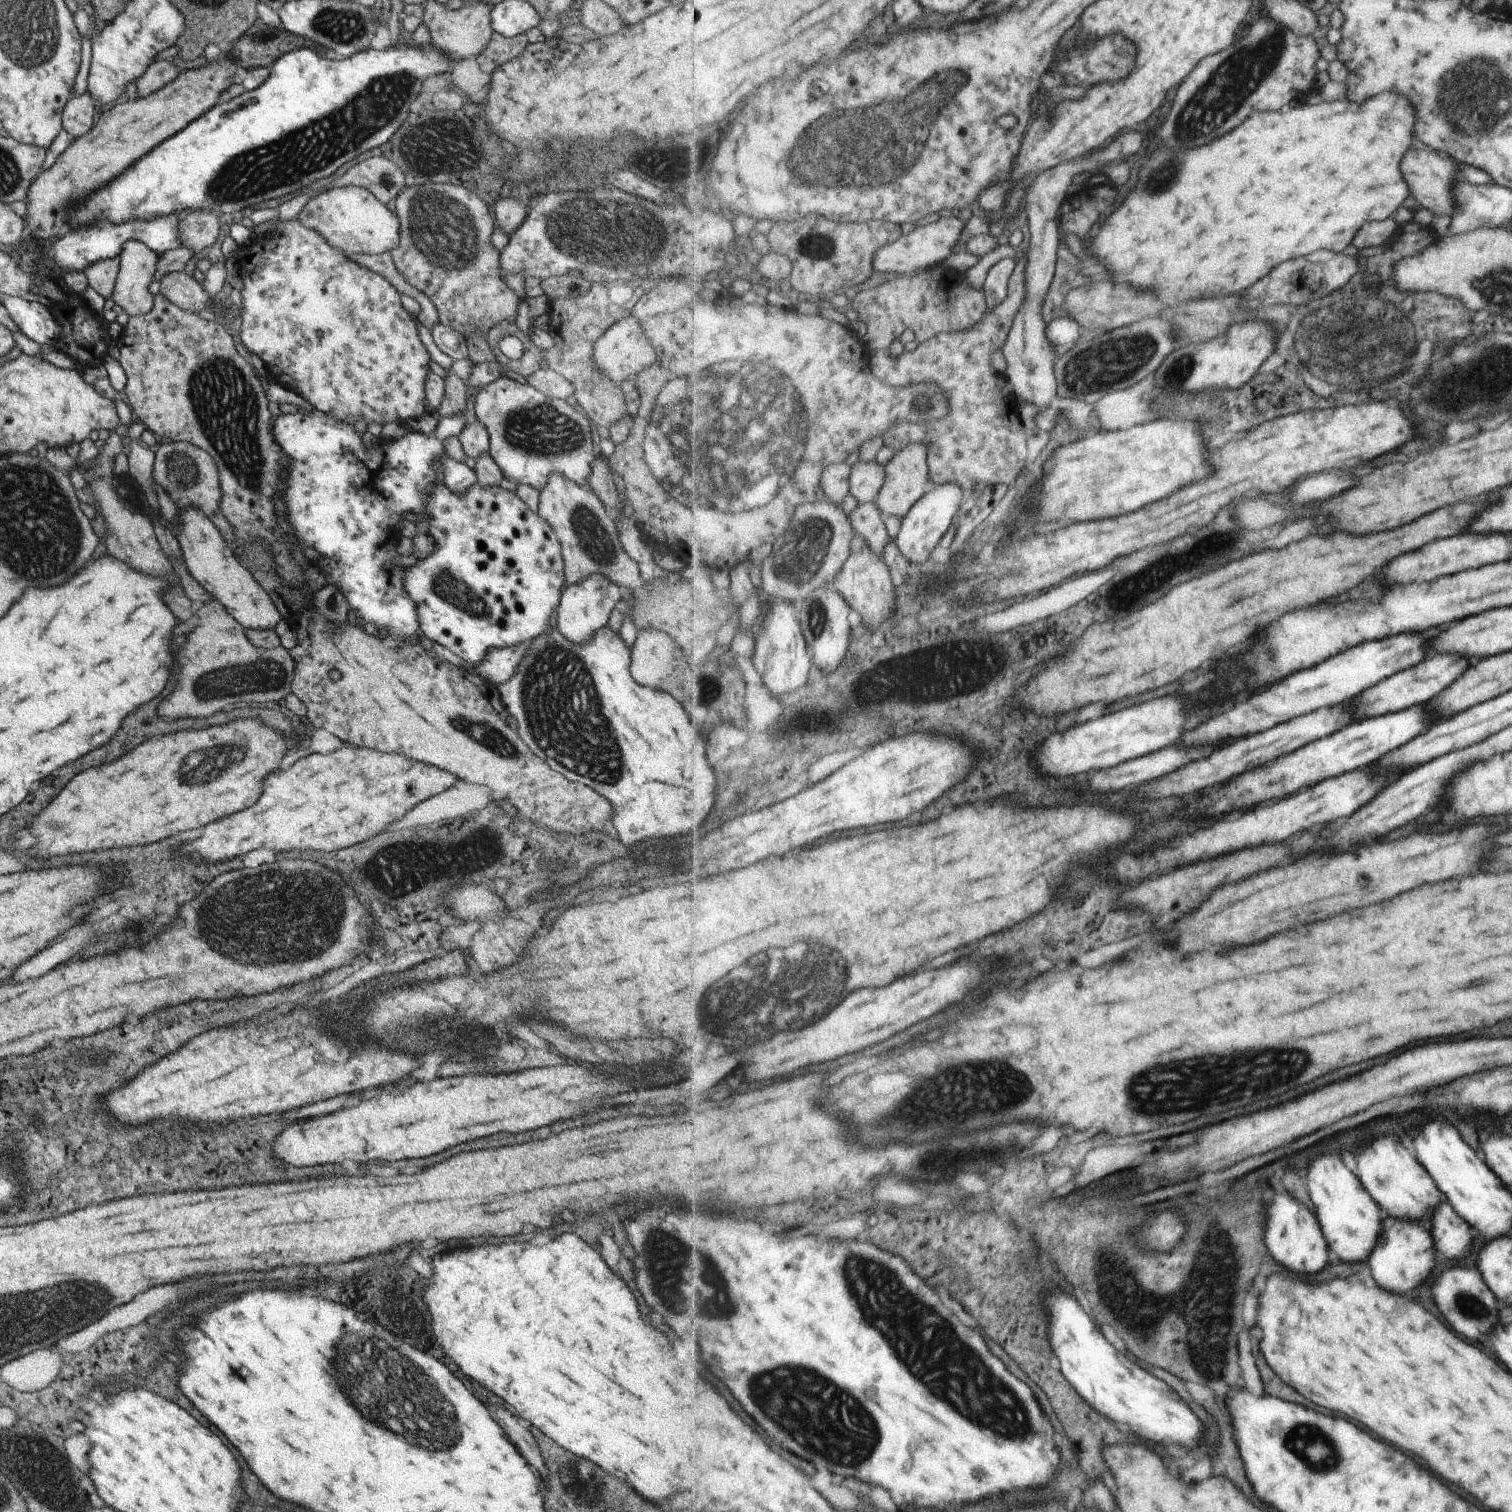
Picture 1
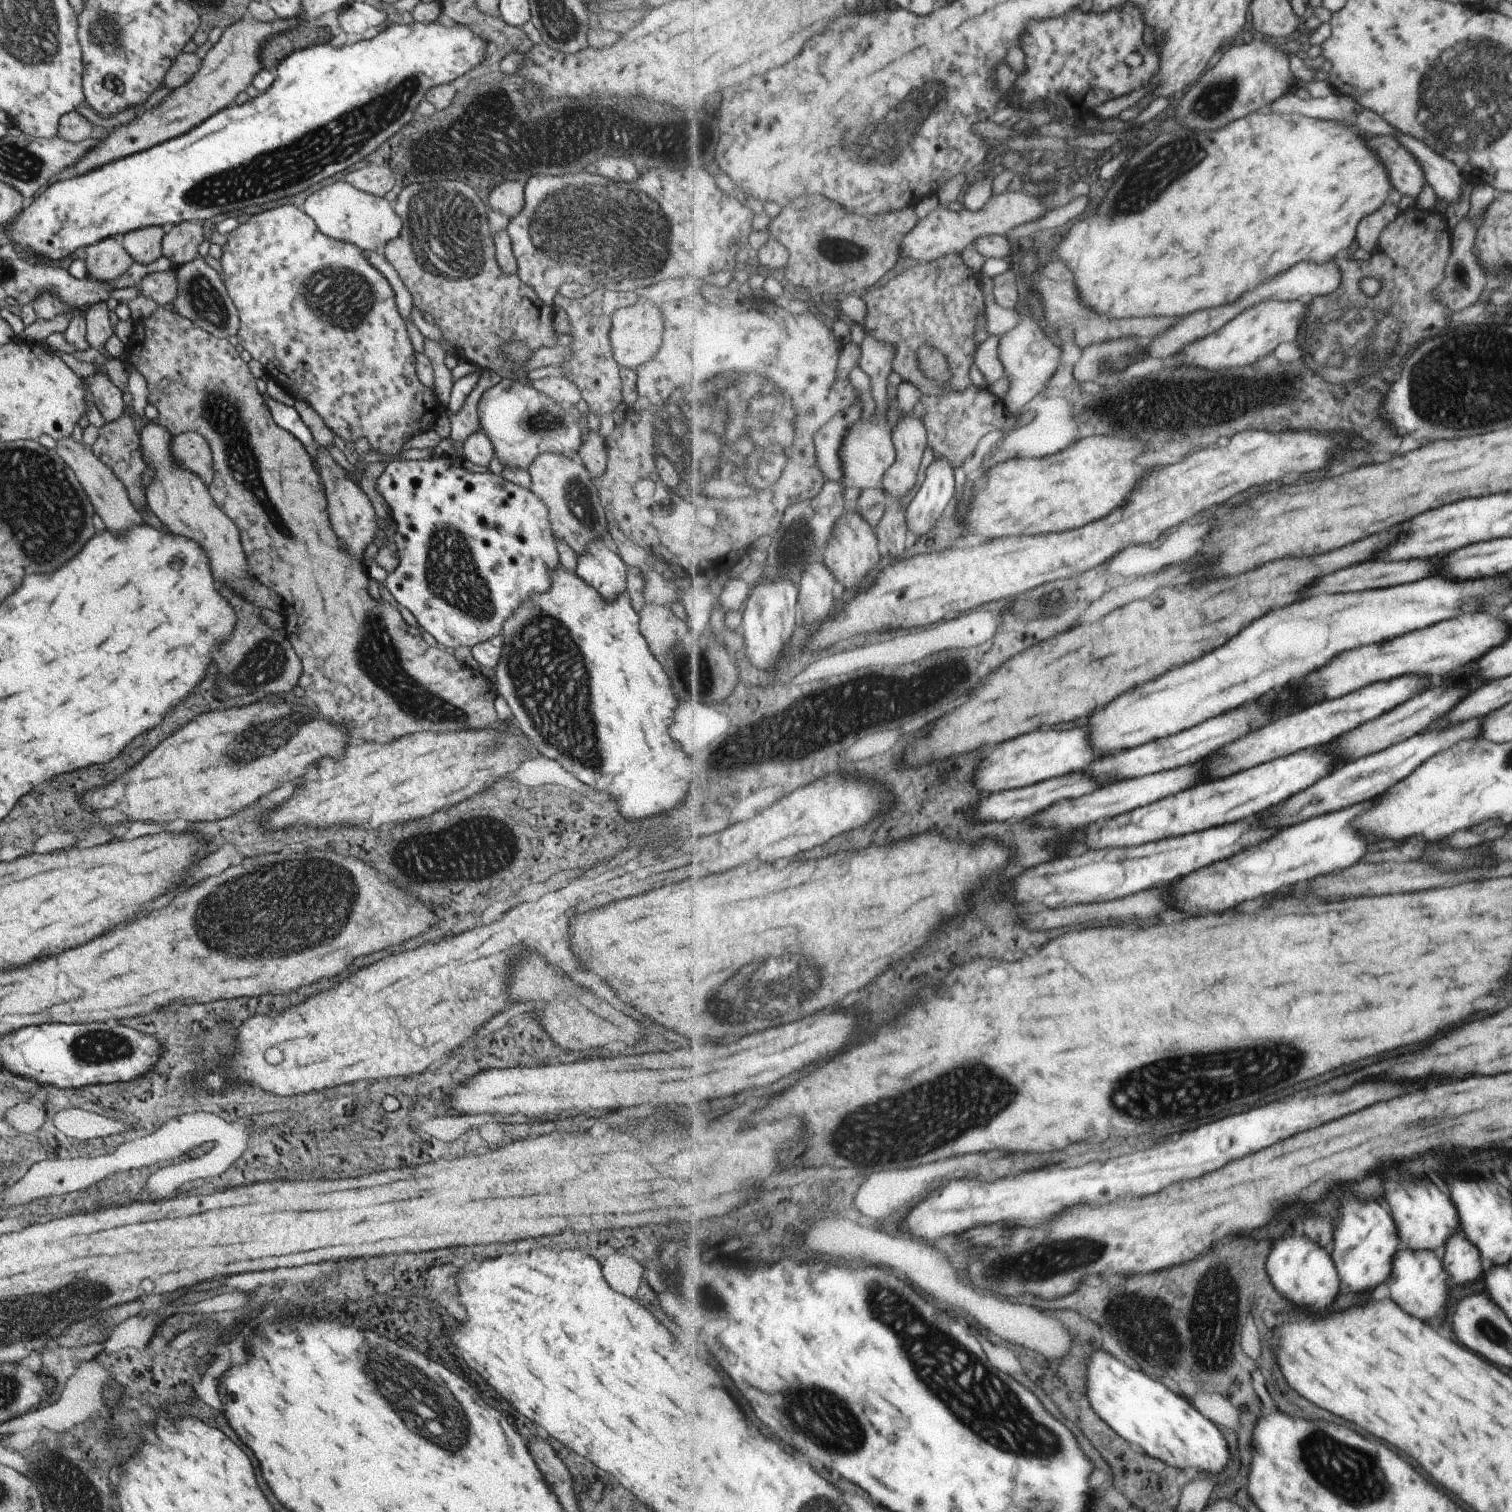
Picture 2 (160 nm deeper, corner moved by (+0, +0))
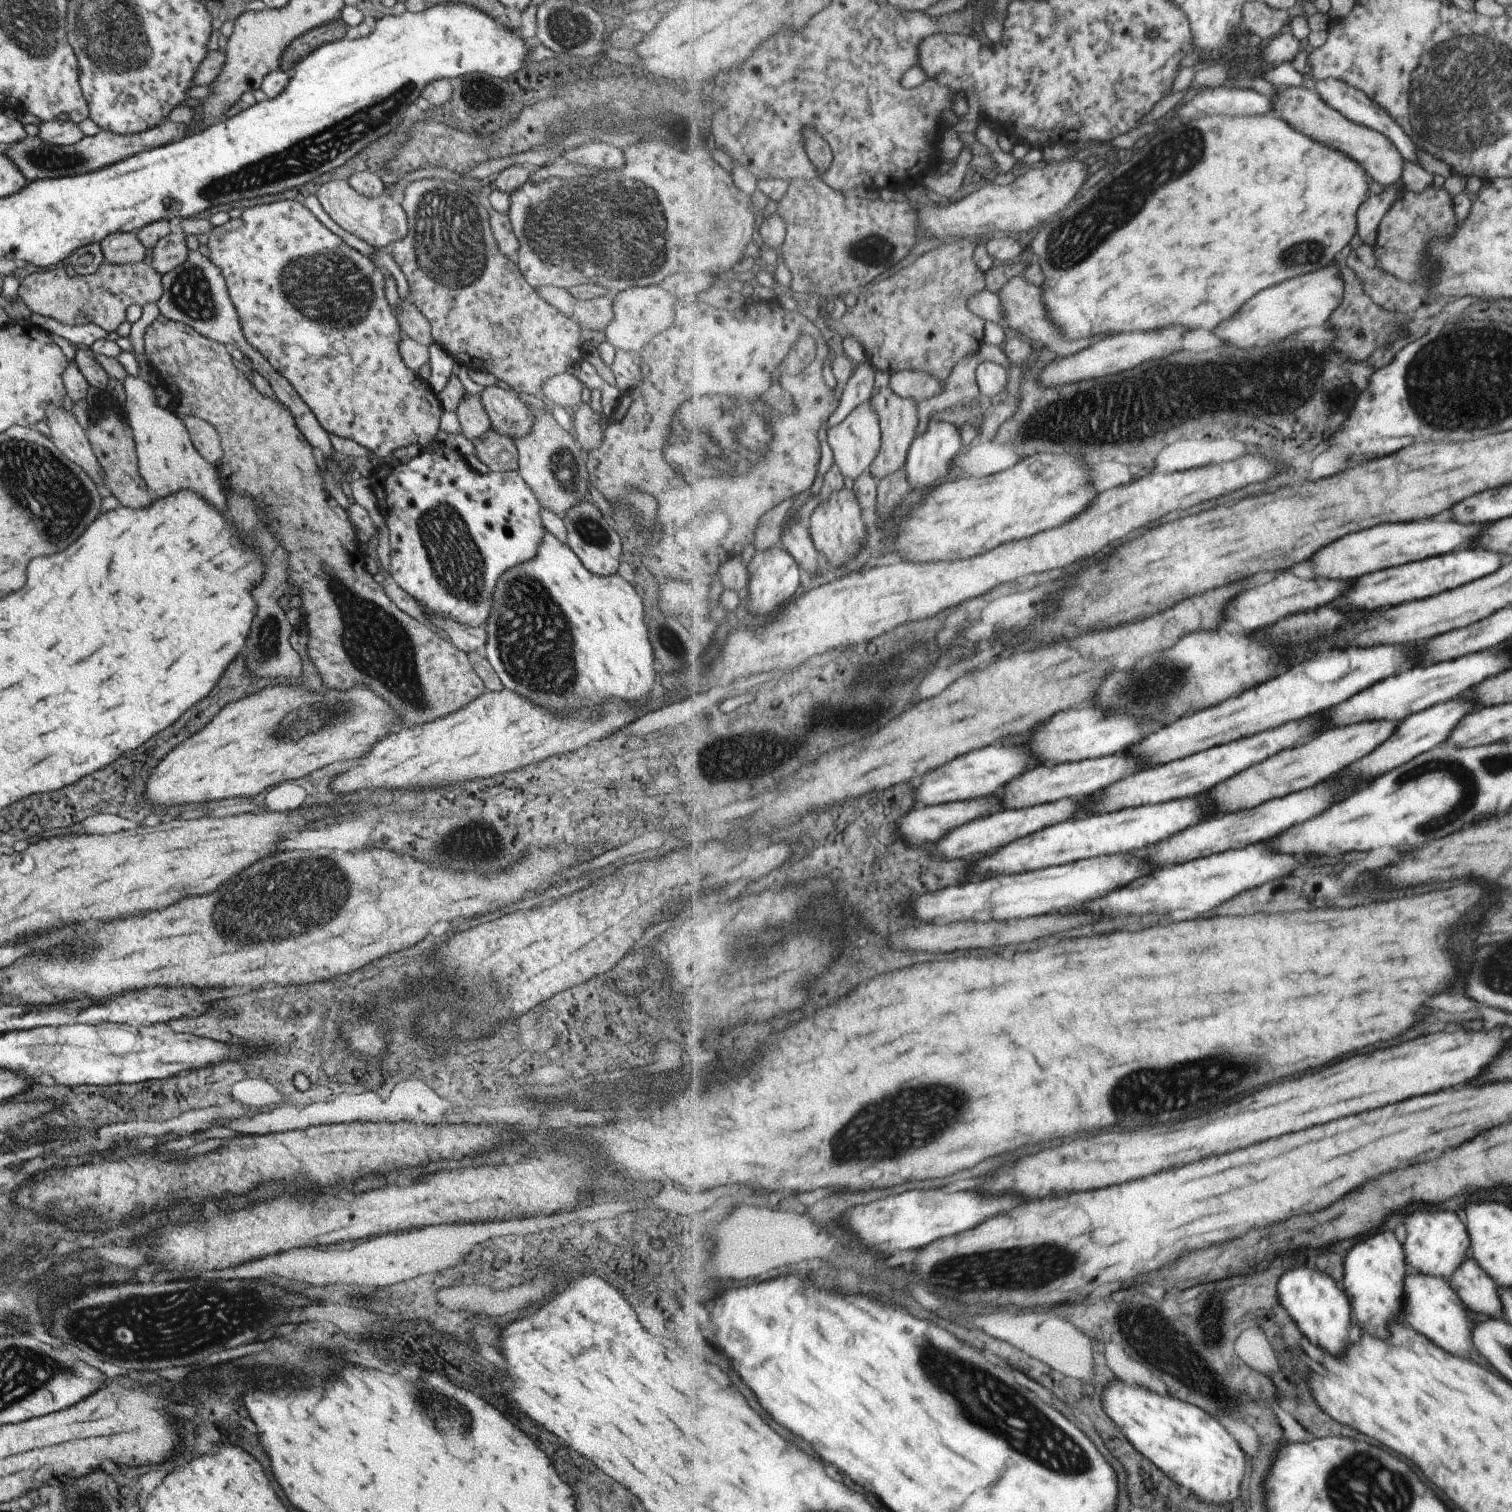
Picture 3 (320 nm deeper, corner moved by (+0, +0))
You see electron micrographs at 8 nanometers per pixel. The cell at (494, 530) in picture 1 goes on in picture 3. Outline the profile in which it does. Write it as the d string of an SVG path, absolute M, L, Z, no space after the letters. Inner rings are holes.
M433 441L428 447L421 448L420 453L409 462L398 463L385 462L380 464L367 478L369 486L373 488L378 504L378 510L383 514L385 526L389 530L389 550L390 550L390 574L399 588L402 588L411 596L417 604L421 603L428 611L434 615L441 615L442 619L453 619L455 623L464 624L467 627L484 626L489 607L491 604L491 593L497 579L503 571L508 571L516 564L524 563L524 560L532 559L536 555L537 547L540 545L541 537L544 535L543 526L539 519L538 500L529 485L521 480L516 471L493 472L479 474L471 469L463 456L455 449L447 448L442 442Z

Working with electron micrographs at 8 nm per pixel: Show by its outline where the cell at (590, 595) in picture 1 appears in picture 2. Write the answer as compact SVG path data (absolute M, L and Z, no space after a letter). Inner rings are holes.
M603 539L592 540L592 543L584 546L584 551L577 555L574 573L589 587L594 588L603 600L616 599L620 592L626 590L625 565L621 559L615 555Z

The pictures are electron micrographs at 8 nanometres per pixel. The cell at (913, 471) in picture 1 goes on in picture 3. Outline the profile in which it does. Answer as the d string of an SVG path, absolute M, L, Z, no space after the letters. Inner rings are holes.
M885 386L885 388L876 387L870 400L877 416L879 416L879 420L881 420L881 430L883 430L883 448L881 448L877 458L873 460L869 471L879 481L890 474L895 474L901 468L906 468L913 442L917 438L917 428L919 428L921 414L919 408L917 408L919 400L901 398L891 390L890 386Z

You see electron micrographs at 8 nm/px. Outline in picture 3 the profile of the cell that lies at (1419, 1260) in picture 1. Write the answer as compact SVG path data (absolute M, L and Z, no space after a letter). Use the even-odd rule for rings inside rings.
M1411 1272L1409 1276L1405 1277L1404 1284L1404 1311L1403 1318L1409 1320L1409 1324L1413 1324L1413 1328L1417 1328L1417 1332L1421 1332L1423 1336L1429 1336L1429 1340L1433 1340L1433 1344L1441 1344L1441 1348L1445 1348L1447 1352L1453 1352L1453 1356L1469 1356L1469 1350L1473 1350L1475 1354L1475 1348L1472 1343L1471 1332L1471 1320L1467 1320L1466 1306L1463 1306L1459 1302L1460 1298L1457 1298L1456 1291L1447 1286L1441 1277L1428 1277L1425 1274L1419 1274Z

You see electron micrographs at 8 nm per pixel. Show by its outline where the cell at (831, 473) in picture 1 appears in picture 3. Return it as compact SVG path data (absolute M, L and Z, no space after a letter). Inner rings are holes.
M870 362L856 366L852 376L844 386L839 408L828 421L828 429L841 425L855 408L869 402L876 388L876 372L877 369Z

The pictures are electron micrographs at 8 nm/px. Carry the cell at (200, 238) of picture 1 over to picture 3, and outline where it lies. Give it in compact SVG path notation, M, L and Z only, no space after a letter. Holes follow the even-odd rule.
M185 232L167 234L148 252L147 261L155 273L165 275L187 260L186 235Z

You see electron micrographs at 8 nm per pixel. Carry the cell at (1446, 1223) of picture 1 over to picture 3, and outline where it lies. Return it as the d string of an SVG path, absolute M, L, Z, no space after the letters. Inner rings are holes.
M1466 1258L1453 1271L1449 1284L1476 1318L1505 1320L1499 1288L1473 1259Z

